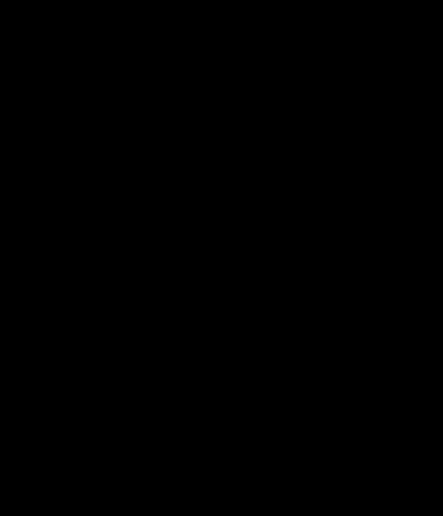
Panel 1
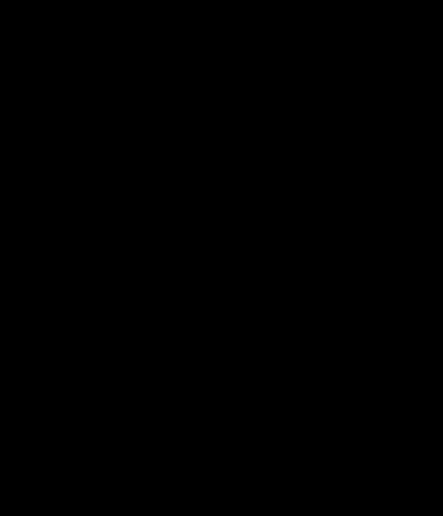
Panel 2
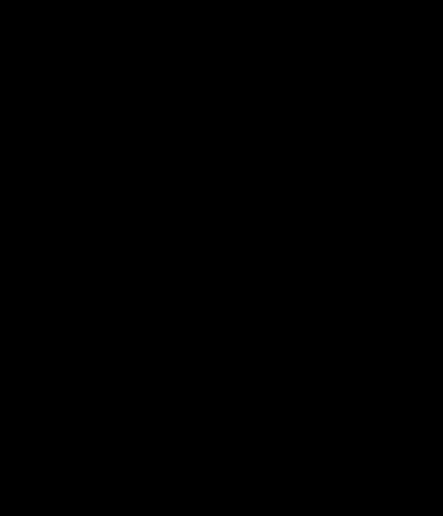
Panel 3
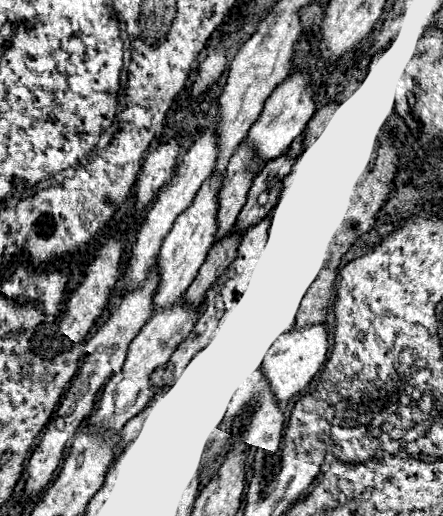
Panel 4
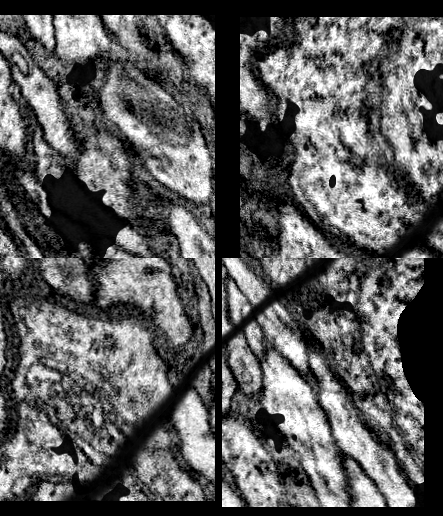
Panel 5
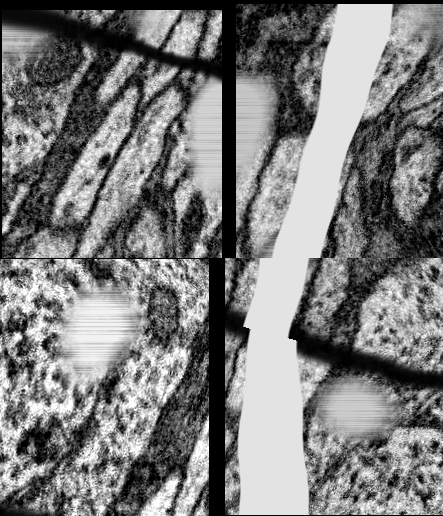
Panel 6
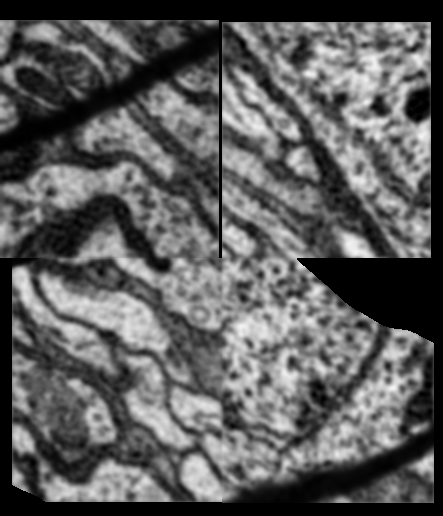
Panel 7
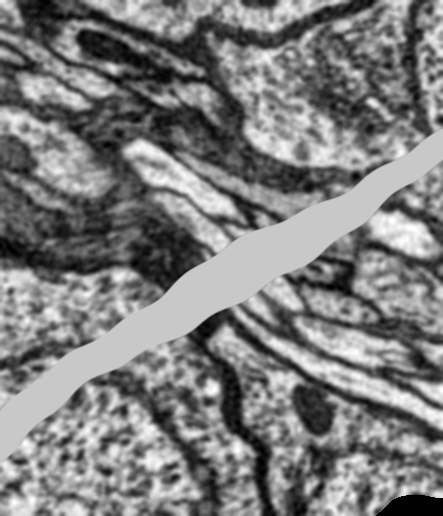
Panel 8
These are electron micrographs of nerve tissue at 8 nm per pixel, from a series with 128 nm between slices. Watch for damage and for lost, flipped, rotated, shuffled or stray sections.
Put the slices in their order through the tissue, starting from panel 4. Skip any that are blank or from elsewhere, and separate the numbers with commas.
4, 6, 8, 5, 7

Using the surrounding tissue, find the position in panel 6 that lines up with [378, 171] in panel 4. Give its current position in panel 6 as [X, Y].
[379, 171]

